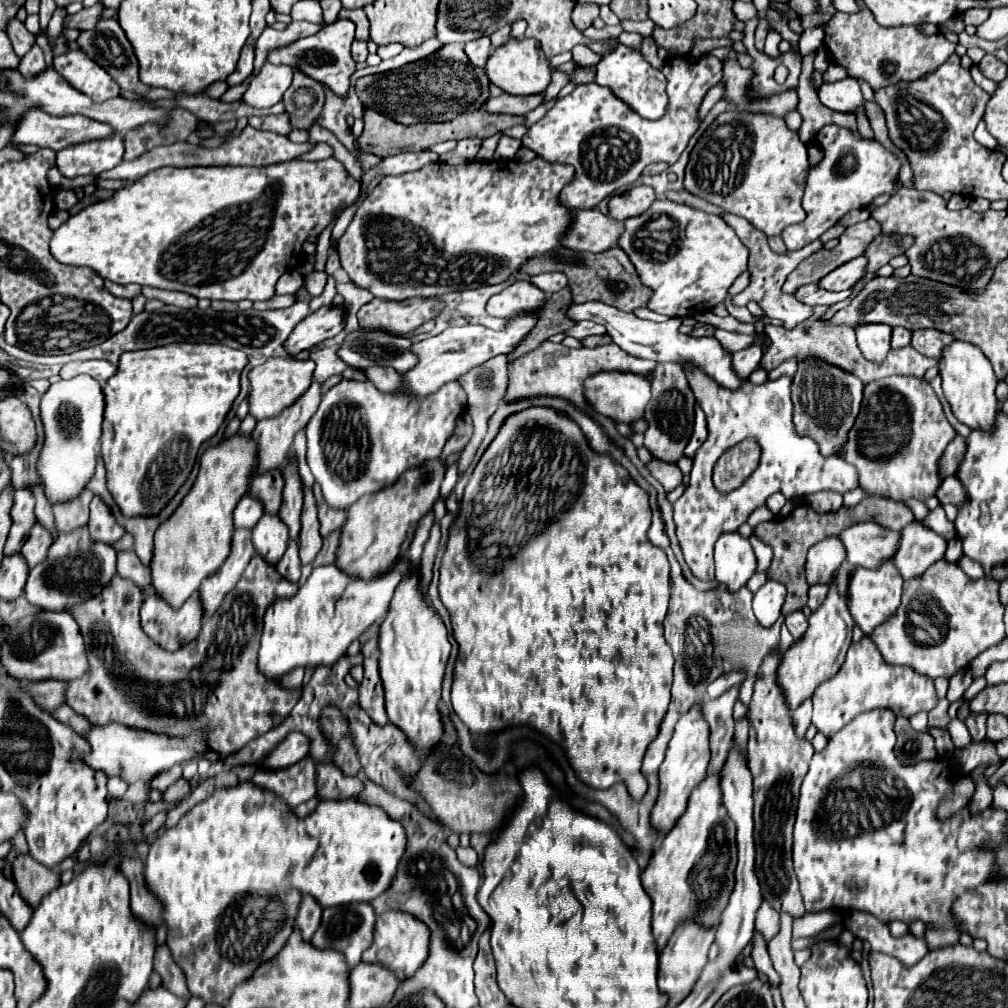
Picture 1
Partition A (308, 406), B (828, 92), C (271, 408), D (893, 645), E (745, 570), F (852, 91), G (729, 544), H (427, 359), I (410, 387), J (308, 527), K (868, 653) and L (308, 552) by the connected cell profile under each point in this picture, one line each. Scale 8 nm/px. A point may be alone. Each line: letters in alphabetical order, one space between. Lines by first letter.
A
B F
C
D
E G
H I
J L
K

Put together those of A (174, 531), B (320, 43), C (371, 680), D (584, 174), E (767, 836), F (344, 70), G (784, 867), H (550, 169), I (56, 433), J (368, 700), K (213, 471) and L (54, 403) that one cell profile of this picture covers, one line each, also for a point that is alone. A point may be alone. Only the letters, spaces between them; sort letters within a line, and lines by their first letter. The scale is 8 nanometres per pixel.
A K
B F
C J
D
E G
H
I L

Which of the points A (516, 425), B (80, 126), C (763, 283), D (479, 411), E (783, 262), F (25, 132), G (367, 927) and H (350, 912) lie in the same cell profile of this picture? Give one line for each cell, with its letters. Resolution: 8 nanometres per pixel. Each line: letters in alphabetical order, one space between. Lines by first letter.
A
B F
C E
D
G H

